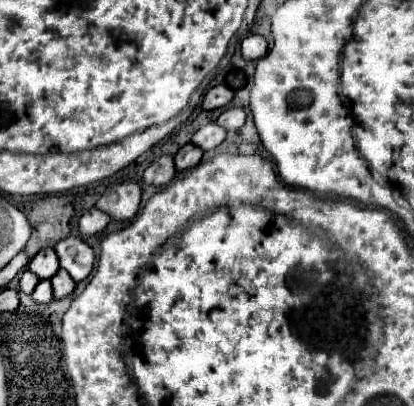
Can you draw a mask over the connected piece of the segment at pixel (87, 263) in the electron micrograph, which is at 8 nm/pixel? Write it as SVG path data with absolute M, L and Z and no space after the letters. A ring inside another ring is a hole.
M70 235L70 237L62 239L60 243L56 243L54 251L56 251L56 255L60 253L60 257L58 257L60 267L66 269L76 283L80 283L82 279L86 279L90 275L92 265L94 265L94 251L80 237Z

